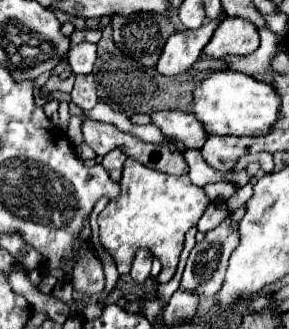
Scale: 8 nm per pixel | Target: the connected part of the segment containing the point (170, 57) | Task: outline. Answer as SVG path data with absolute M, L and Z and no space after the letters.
M208 21L200 29L174 33L168 39L168 43L160 55L160 61L156 65L158 73L180 75L180 73L188 71L192 67L192 63L202 55L202 49L210 41L216 27L218 27L218 23Z

